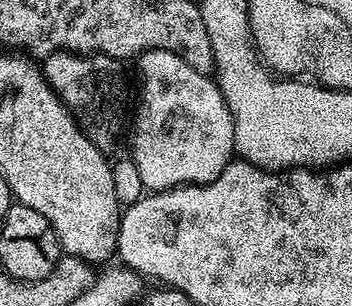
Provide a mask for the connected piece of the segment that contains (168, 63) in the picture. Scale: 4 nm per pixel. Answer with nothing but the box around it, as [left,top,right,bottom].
[131,50,235,191]

